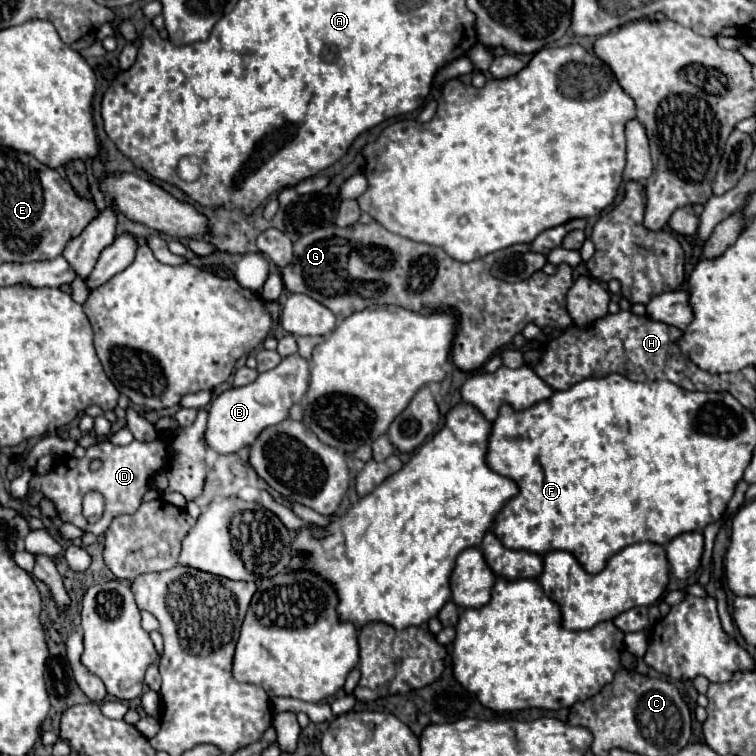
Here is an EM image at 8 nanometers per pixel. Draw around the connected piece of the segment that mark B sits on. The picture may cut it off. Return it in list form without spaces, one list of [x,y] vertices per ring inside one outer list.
[[[294,354],[282,358],[282,362],[276,368],[258,374],[258,378],[248,386],[230,388],[218,394],[210,406],[210,420],[204,436],[206,444],[218,454],[232,454],[244,446],[250,446],[264,428],[280,424],[290,418],[290,408],[298,404],[308,390],[308,378],[308,360]]]

